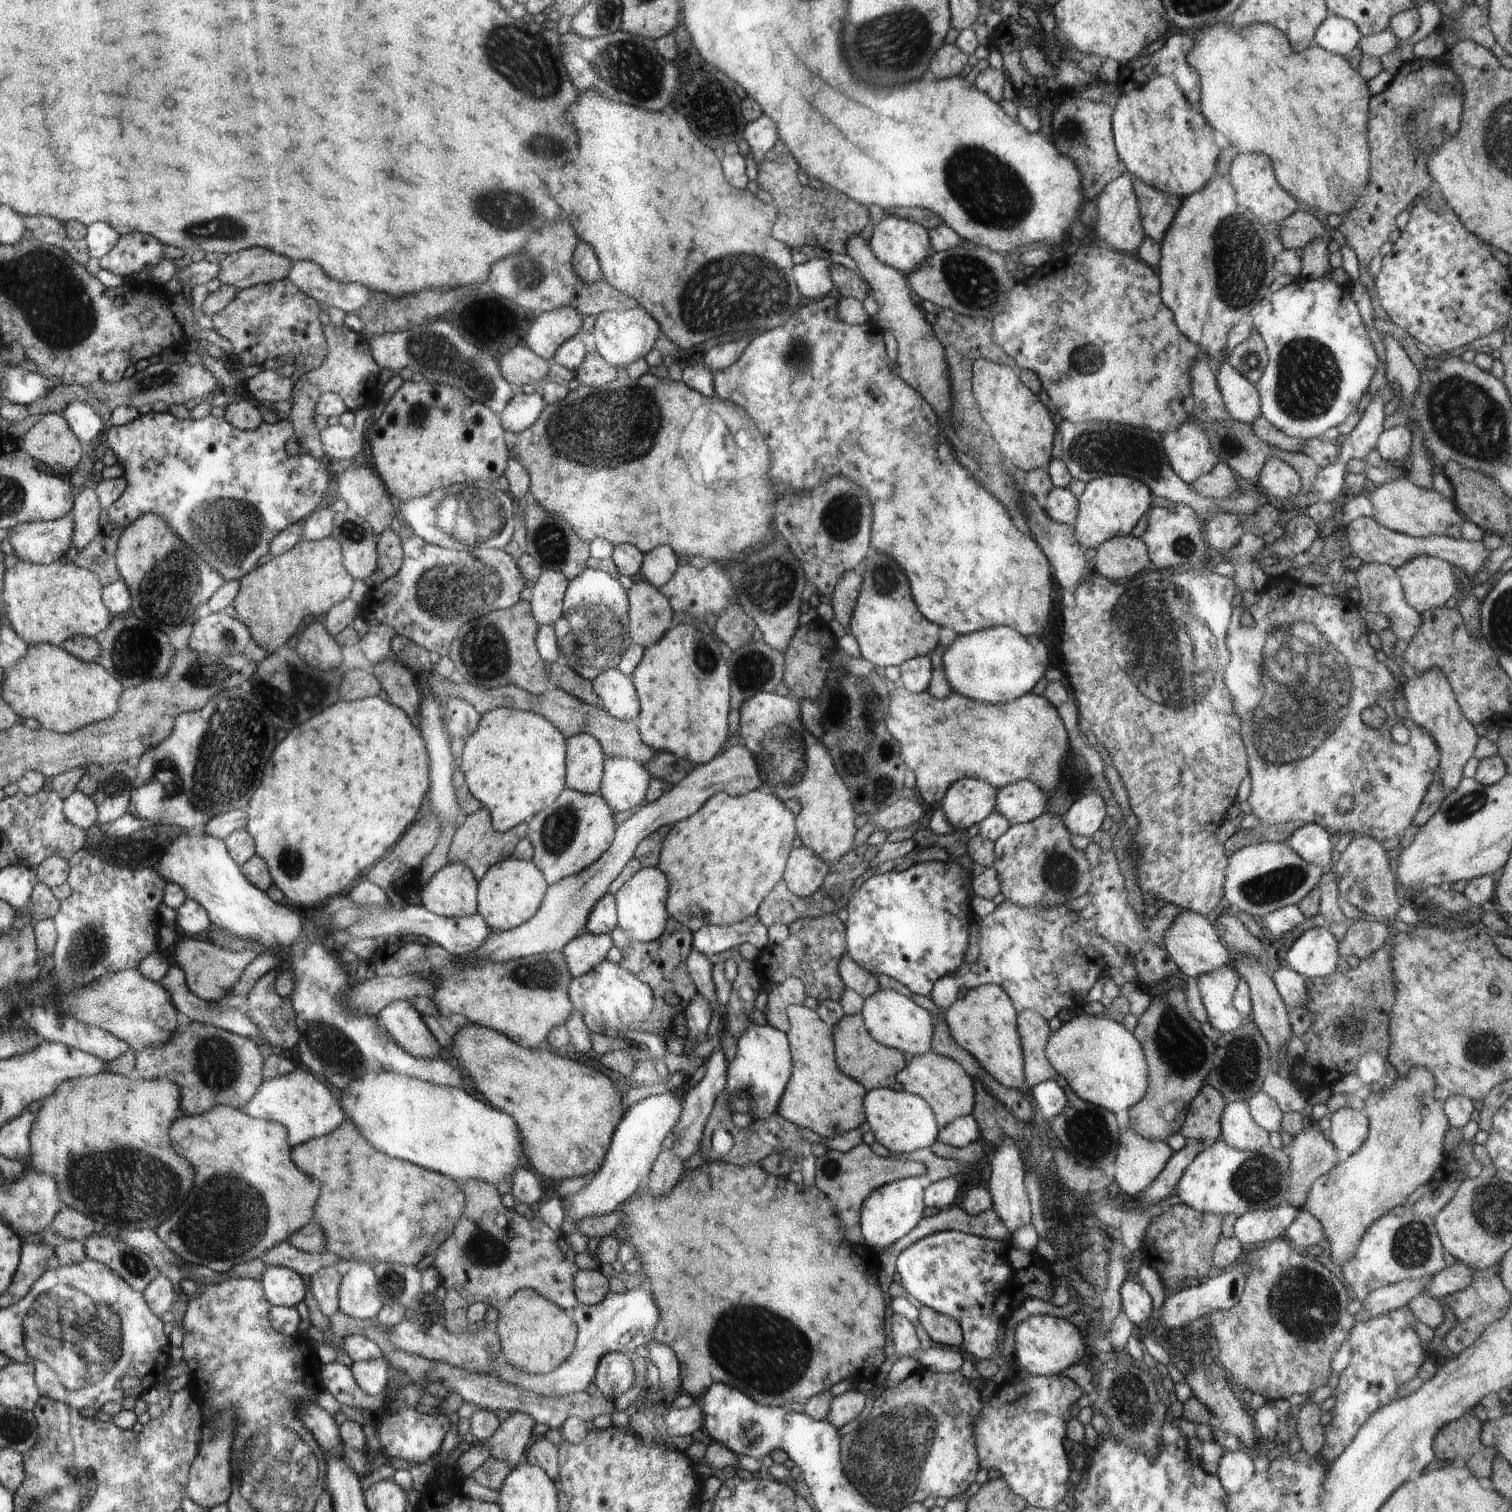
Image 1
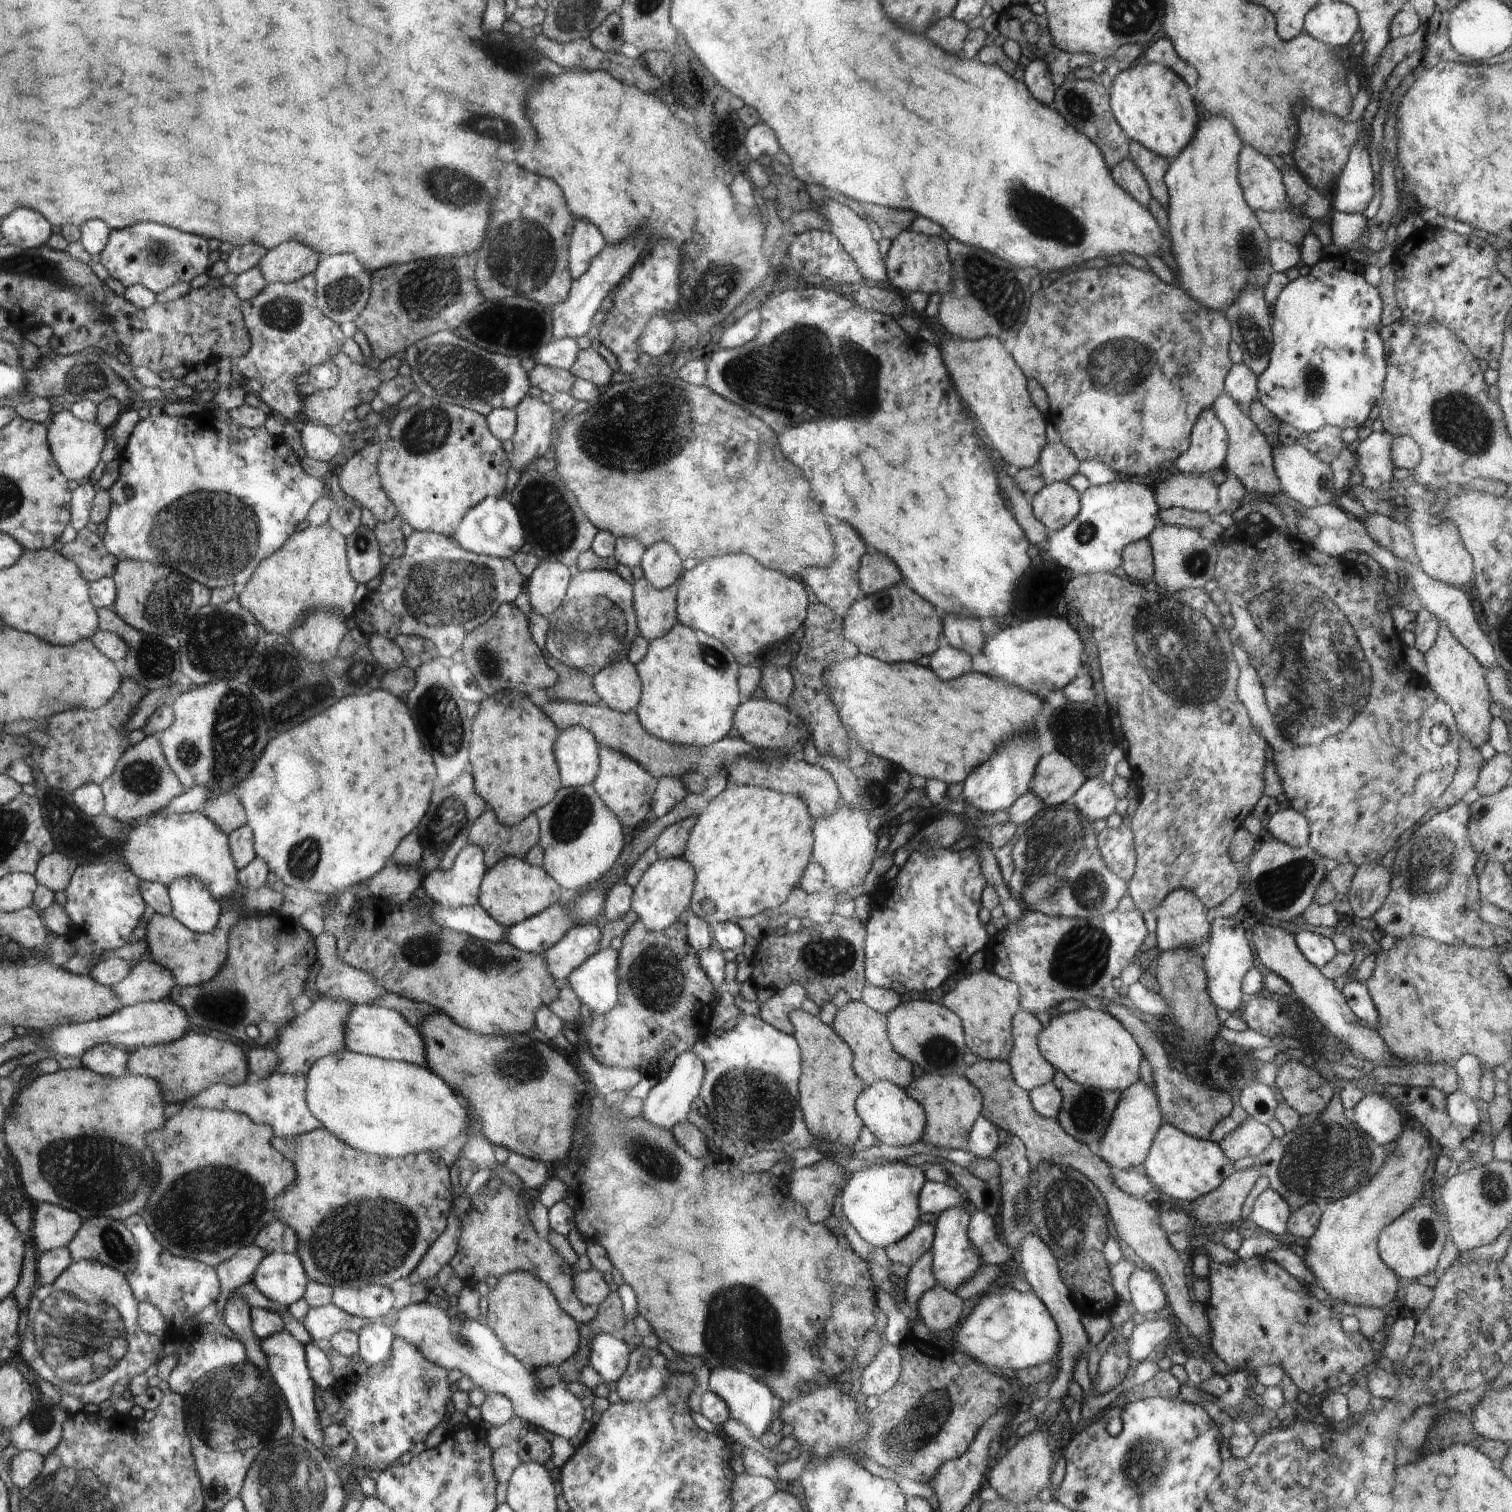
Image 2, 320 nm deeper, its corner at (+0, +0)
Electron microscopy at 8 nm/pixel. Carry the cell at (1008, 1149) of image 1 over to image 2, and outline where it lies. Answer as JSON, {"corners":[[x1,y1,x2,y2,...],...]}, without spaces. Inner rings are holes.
{"corners":[[1028,1234,1020,1240,1020,1248,1018,1248,1016,1258,1021,1263,1021,1271,1026,1275,1026,1281,1032,1287,1032,1291,1040,1301,1046,1306,1050,1316,1054,1322,1058,1332,1060,1332,1060,1350,1058,1355,1060,1357,1060,1375,1051,1378,1050,1391,1048,1392,1048,1400,1062,1401,1068,1395,1068,1388,1072,1384,1073,1371,1077,1365,1078,1360,1082,1358,1084,1350,1088,1348,1088,1338,1081,1323,1081,1315,1073,1306,1070,1292,1066,1289,1064,1282,1060,1278,1057,1268,1056,1258,1052,1255,1052,1250,1040,1240,1040,1236,1036,1234]]}

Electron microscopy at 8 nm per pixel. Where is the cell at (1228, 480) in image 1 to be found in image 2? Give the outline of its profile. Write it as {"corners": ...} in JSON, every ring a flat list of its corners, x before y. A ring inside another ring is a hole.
{"corners":[[1176,474,1169,480,1156,482,1153,489,1159,509,1174,506,1207,513,1210,516,1218,513,1219,487,1212,474]]}

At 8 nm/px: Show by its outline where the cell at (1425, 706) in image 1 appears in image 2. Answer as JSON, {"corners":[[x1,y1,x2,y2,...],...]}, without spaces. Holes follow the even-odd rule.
{"corners":[[1440,622,1435,644,1423,656,1426,664,1424,678,1428,686,1452,710,1461,738,1465,738,1479,750,1489,740,1493,718,1490,712,1492,696,1484,680,1487,669,1452,636,1452,632,1446,628,1444,622]]}

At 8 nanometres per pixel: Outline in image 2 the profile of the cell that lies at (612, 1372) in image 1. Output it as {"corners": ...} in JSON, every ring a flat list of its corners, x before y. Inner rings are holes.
{"corners":[[603,1333,593,1340,589,1364,604,1383,618,1383,618,1378,622,1379,622,1374,627,1372,628,1354,630,1350,624,1342]]}

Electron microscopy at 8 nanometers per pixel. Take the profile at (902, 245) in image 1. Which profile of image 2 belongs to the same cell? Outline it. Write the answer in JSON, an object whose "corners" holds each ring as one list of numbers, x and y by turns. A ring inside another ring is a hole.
{"corners":[[912,230,900,232,895,240,892,240,885,262,887,280,894,290,904,296,913,291,926,292,926,294,942,295,952,291,951,267,948,260,946,242,938,236,925,236,923,233]]}

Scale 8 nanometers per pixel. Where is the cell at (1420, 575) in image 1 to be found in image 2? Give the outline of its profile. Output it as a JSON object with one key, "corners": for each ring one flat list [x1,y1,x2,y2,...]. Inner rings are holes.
{"corners":[[1414,517,1406,525,1412,532,1412,546,1418,560,1420,560,1419,568,1426,576,1454,587,1464,586,1473,580,1475,576,1473,558,1466,551,1454,524,1444,522,1444,524,1437,526,1429,526,1424,517]]}

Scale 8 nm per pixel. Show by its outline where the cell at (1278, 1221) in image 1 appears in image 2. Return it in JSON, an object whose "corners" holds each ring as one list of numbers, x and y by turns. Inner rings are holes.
{"corners":[[1269,1187,1256,1198,1249,1219,1256,1226,1282,1239,1287,1233,1290,1216,1291,1210,1285,1199]]}

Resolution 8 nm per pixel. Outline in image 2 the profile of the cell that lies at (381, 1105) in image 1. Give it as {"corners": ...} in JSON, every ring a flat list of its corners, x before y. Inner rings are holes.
{"corners":[[345,1047,336,1054,324,1056,308,1072,307,1102,311,1113,324,1120,324,1128,332,1128,340,1140,360,1148,362,1152,398,1158,416,1152,442,1152,449,1142,466,1131,464,1106,458,1102,450,1085,428,1067,402,1061,382,1059,351,1052]]}

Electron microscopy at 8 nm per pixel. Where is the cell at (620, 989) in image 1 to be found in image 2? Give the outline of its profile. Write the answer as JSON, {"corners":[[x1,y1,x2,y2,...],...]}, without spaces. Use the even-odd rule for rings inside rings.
{"corners":[[600,950,569,976,574,996,593,1015,604,1015,616,1006,618,998,618,951]]}

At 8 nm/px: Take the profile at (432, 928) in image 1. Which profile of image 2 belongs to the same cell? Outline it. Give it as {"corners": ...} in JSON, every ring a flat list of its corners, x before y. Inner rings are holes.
{"corners":[[559,902,554,907,540,912,540,915,506,927,505,942,528,953,543,954,554,946,574,924,566,910,568,910,566,904]]}

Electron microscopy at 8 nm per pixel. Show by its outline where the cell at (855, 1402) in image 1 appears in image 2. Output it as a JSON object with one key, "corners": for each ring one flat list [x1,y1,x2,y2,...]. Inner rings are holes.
{"corners":[[885,1342,873,1362,863,1368,860,1378,860,1394,880,1397,888,1393,897,1383,903,1371,902,1350,899,1346]]}

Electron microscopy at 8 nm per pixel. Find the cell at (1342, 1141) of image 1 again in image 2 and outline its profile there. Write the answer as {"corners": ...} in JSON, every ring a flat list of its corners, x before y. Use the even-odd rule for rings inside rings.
{"corners":[[1367,1094,1354,1106,1353,1123,1376,1144,1394,1143,1402,1134,1401,1111,1380,1094]]}

